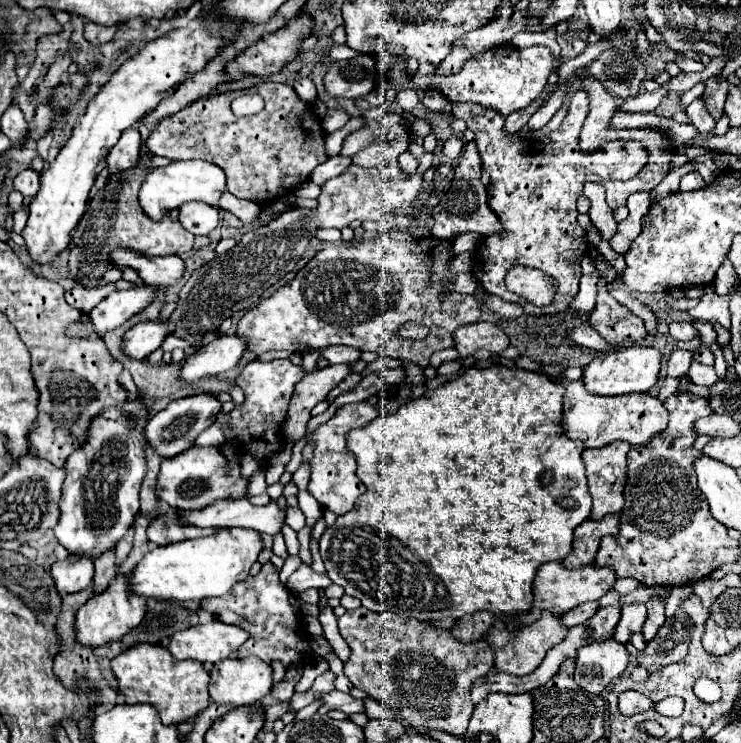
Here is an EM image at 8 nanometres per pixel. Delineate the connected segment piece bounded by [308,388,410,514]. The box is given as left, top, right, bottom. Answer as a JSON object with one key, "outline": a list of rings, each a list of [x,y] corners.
{"outline":[[[402,388],[400,392],[396,392],[394,396],[386,396],[386,394],[376,394],[370,396],[364,402],[356,402],[356,404],[346,404],[342,408],[338,408],[338,412],[334,414],[334,418],[330,418],[326,424],[322,424],[314,434],[308,436],[308,442],[314,442],[314,458],[310,460],[310,484],[308,484],[308,492],[318,500],[318,504],[322,508],[332,510],[334,514],[346,514],[348,510],[352,510],[354,502],[358,496],[364,494],[366,486],[360,482],[360,478],[356,476],[356,458],[352,452],[348,452],[346,446],[346,434],[354,428],[362,428],[368,426],[372,420],[386,416],[386,414],[394,414],[402,404],[406,404],[410,400],[410,388]]]}

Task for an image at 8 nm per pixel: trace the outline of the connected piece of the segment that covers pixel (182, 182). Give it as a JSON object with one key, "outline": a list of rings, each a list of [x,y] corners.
{"outline":[[[186,160],[186,162],[170,162],[168,166],[150,170],[140,186],[138,200],[148,218],[162,220],[166,214],[170,214],[172,210],[178,210],[182,204],[192,200],[200,200],[216,206],[216,202],[224,192],[226,192],[226,178],[218,166],[212,166],[200,160]]]}

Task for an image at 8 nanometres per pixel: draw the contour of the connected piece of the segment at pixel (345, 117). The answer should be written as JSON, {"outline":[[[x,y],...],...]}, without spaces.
{"outline":[[[340,108],[338,110],[328,110],[322,118],[322,126],[330,134],[330,132],[340,130],[348,120],[350,120],[350,114],[346,110],[340,110]]]}

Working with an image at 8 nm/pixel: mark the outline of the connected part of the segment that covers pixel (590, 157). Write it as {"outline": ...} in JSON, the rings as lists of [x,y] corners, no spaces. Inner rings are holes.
{"outline":[[[578,90],[570,102],[568,116],[564,118],[560,128],[552,130],[548,136],[538,138],[530,148],[530,142],[526,144],[524,138],[518,136],[502,138],[502,130],[490,132],[490,122],[494,122],[492,126],[496,126],[496,122],[500,120],[498,114],[492,114],[490,110],[484,110],[482,106],[476,104],[452,106],[454,118],[464,120],[468,128],[474,130],[476,134],[476,146],[480,150],[484,170],[490,174],[490,184],[486,188],[488,206],[496,212],[496,216],[504,224],[502,234],[484,238],[486,244],[478,244],[472,264],[474,278],[480,290],[510,302],[510,292],[504,284],[504,274],[508,272],[510,266],[522,264],[538,268],[550,276],[556,276],[560,284],[560,296],[556,296],[554,302],[546,306],[546,316],[568,310],[570,302],[578,294],[578,284],[582,278],[580,260],[588,254],[590,248],[586,232],[576,222],[578,216],[576,202],[584,194],[586,176],[596,174],[608,180],[630,180],[648,162],[646,146],[636,140],[610,140],[600,144],[596,154],[582,154],[578,142],[586,112],[588,112],[588,98],[582,90]],[[484,124],[488,126],[488,130],[484,130]],[[488,242],[498,242],[498,244],[488,244]]]}

